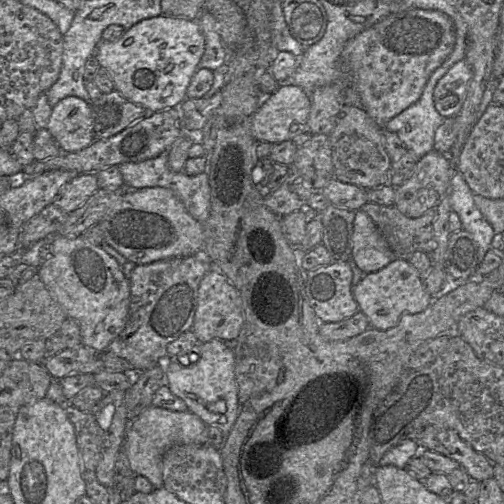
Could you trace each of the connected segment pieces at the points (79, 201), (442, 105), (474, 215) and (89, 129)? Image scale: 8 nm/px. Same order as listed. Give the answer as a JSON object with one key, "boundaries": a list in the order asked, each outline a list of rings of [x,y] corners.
{"boundaries":[[[[96,173],[79,174],[60,188],[53,204],[64,212],[71,213],[83,205],[99,188]]],[[[465,59],[455,63],[438,81],[433,100],[437,112],[444,118],[453,118],[465,101],[472,71]]],[[[458,171],[452,174],[448,191],[451,209],[461,221],[462,229],[469,232],[477,243],[478,264],[483,260],[495,232],[474,203],[474,193]]],[[[69,96],[54,107],[46,128],[64,153],[78,152],[95,140],[92,103]]]]}

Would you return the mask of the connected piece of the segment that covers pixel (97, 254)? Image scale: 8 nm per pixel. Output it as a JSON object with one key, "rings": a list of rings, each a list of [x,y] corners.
{"rings":[[[56,234],[52,242],[51,256],[38,268],[38,276],[66,315],[78,322],[83,345],[106,350],[125,328],[130,304],[130,281],[125,277],[121,265],[102,247],[90,243],[83,236],[65,237]]]}

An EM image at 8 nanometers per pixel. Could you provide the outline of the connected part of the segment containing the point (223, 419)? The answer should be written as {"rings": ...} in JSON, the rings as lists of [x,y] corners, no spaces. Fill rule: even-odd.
{"rings":[[[213,339],[209,342],[198,343],[196,347],[192,348],[192,350],[188,352],[188,354],[189,354],[189,357],[191,358],[191,365],[189,366],[183,366],[179,361],[180,356],[184,354],[178,354],[177,357],[171,357],[171,363],[166,372],[168,387],[175,396],[177,396],[178,398],[180,398],[185,402],[185,404],[187,405],[188,411],[198,416],[207,426],[216,426],[220,428],[225,435],[228,435],[238,418],[238,415],[240,413],[240,408],[241,408],[241,402],[238,397],[238,387],[237,387],[236,376],[235,376],[235,353],[233,350],[227,347],[224,341],[220,339]]]}

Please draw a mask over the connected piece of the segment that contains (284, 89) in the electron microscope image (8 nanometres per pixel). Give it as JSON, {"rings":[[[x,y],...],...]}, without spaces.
{"rings":[[[279,84],[270,96],[263,98],[254,113],[252,136],[270,144],[290,140],[294,133],[308,130],[306,122],[311,106],[310,96],[300,87]]]}

